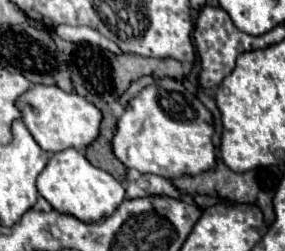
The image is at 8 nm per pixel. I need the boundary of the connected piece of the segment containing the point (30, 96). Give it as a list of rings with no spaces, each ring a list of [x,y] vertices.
[[[34,85],[18,99],[18,107],[24,113],[24,123],[28,131],[32,133],[36,143],[48,153],[58,153],[68,147],[84,151],[100,135],[100,109],[96,109],[90,101],[74,91],[66,93],[56,85]]]

